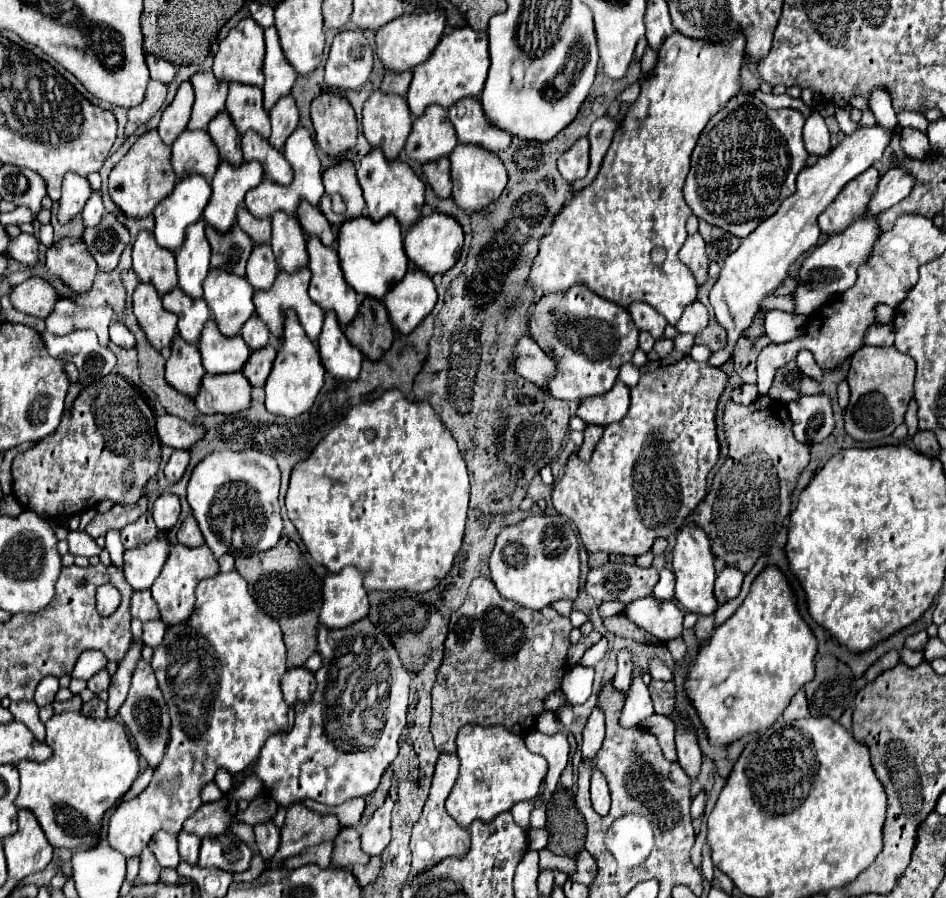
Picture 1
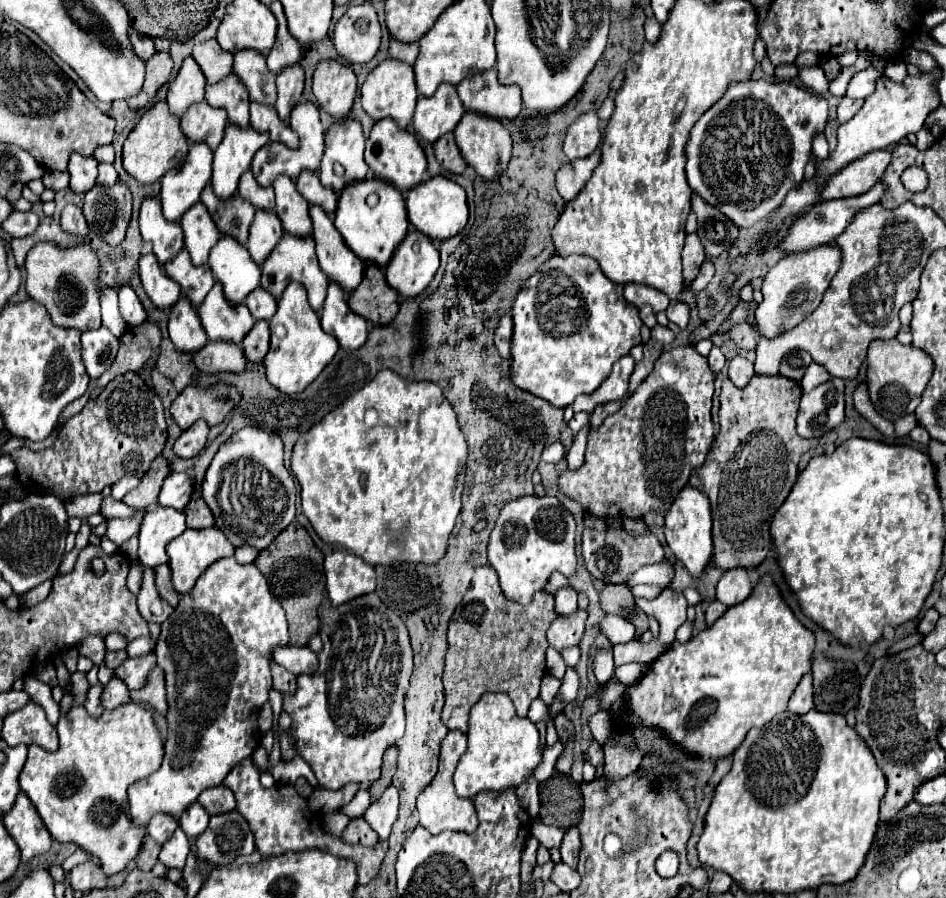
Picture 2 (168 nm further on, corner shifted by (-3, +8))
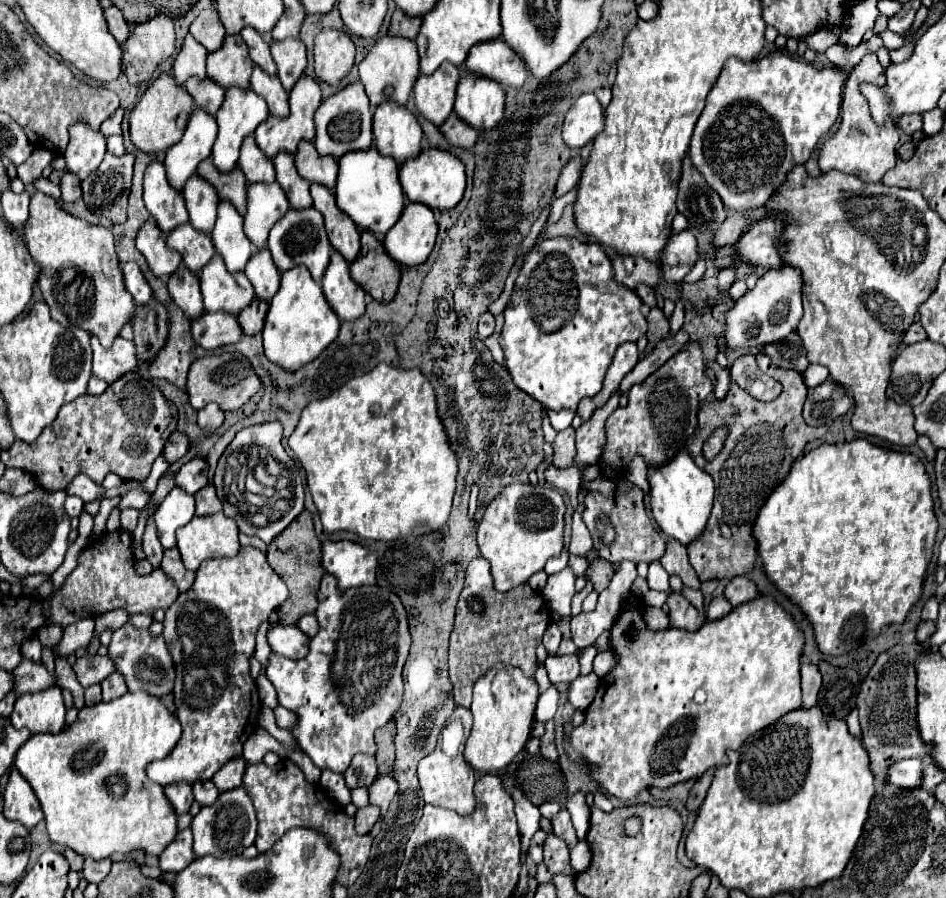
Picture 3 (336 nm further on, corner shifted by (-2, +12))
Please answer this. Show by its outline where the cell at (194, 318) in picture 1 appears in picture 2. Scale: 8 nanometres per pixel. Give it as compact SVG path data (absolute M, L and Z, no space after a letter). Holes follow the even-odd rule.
M187 250L179 252L175 260L169 260L165 264L165 272L173 282L181 286L183 296L191 302L193 308L199 308L203 304L207 292L215 284L207 264L203 268L191 268L191 258L187 256Z

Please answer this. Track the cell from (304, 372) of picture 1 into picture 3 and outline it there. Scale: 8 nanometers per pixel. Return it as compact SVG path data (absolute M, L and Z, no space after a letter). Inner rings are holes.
M294 266L282 272L280 290L270 300L270 308L264 320L264 352L284 370L298 370L302 364L314 360L336 336L340 322L322 292L322 286L314 282L306 266Z

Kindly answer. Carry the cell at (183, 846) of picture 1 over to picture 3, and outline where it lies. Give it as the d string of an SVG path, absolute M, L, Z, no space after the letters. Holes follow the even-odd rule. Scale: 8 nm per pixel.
M212 780L208 782L194 782L194 796L196 796L196 802L200 802L200 806L208 806L208 804L214 804L216 798L218 798L218 788Z

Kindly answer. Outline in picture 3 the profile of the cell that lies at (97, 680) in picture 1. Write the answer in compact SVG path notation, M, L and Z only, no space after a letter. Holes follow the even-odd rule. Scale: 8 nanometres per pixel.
M130 622L124 624L122 628L114 630L112 634L112 642L108 646L108 656L112 658L116 670L124 676L126 684L130 686L138 686L138 690L146 690L152 692L154 696L164 696L168 692L172 692L174 688L174 662L172 656L168 652L166 642L162 640L162 636L152 636L148 628L134 628Z

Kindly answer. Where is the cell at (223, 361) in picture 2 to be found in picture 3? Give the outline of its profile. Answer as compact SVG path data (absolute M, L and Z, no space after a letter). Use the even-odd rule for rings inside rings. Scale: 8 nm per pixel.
M204 312L204 316L192 322L194 340L212 350L224 344L236 344L242 336L242 328L234 314L228 312Z

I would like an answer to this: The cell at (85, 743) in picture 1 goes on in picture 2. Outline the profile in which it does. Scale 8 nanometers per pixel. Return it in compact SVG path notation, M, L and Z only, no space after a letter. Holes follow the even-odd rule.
M129 702L123 708L103 710L99 718L91 718L83 706L71 706L69 712L59 718L55 728L59 732L59 750L47 752L39 746L31 746L19 776L19 786L35 804L39 816L55 840L75 842L101 860L105 874L117 874L129 860L135 858L145 836L145 828L135 832L127 820L127 788L159 770L163 758L159 730L153 724L151 712L135 702Z

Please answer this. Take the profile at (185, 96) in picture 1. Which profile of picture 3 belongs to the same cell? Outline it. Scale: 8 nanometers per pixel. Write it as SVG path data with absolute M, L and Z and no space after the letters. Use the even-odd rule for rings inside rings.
M186 34L182 50L174 60L174 78L178 84L184 84L190 76L206 76L206 56L208 50L196 42L192 34Z

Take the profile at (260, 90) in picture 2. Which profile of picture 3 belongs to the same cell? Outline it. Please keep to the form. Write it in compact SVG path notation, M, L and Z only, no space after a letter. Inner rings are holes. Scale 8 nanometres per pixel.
M242 28L242 38L244 38L244 42L248 44L248 48L250 48L250 58L254 60L254 64L258 64L262 70L266 70L266 72L272 72L272 74L276 74L276 64L274 64L274 60L272 60L272 56L270 56L270 46L268 46L268 42L258 34L258 32L254 32L254 28Z

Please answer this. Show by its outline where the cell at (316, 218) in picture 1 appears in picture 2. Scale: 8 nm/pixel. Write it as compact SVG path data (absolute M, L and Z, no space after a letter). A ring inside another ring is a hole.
M303 172L303 176L299 176L299 180L295 182L299 194L309 202L309 204L317 204L321 206L327 214L335 214L337 210L337 196L333 192L329 192L329 188L323 188L319 184L317 174L313 172Z

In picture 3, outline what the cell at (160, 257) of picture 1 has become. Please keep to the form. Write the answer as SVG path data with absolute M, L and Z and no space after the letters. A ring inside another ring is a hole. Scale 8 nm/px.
M160 160L150 162L150 166L146 168L144 202L146 202L148 212L158 222L164 234L188 222L188 210L184 206L184 196L168 182L164 162Z

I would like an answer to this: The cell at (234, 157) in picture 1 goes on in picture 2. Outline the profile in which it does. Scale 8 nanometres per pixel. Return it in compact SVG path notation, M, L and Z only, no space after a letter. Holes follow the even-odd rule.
M235 74L227 76L227 80L221 80L219 84L213 84L211 88L205 88L205 100L213 108L223 108L231 124L239 128L249 126L247 90L243 88L243 84L239 84Z

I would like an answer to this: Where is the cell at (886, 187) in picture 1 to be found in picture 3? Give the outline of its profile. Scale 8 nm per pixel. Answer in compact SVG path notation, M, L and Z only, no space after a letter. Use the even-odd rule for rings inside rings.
M764 220L752 224L746 234L742 232L740 240L736 242L736 254L742 262L752 266L764 268L780 268L782 260L778 256L778 248L774 244L776 236L780 236L784 224L780 220Z

